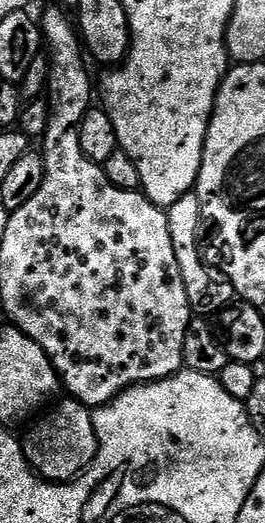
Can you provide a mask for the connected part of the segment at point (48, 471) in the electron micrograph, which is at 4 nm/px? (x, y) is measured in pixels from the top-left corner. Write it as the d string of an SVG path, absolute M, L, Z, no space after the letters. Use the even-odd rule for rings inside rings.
M70 396L64 399L56 410L48 409L30 427L32 430L28 432L27 438L22 439L27 463L44 482L74 482L84 470L91 467L99 451L99 431L92 407Z

